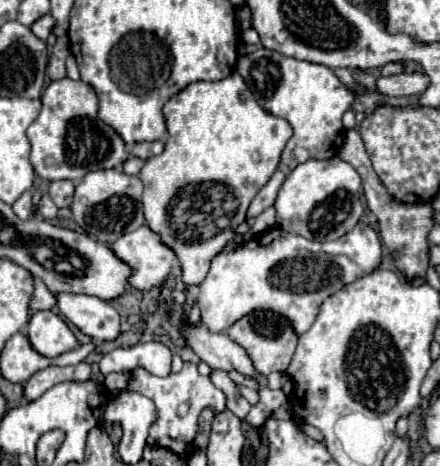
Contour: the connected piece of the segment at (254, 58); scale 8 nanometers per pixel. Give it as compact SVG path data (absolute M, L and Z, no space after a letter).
M260 47L254 53L240 57L234 69L248 81L248 87L264 109L292 125L294 135L282 153L282 165L294 169L308 159L330 159L340 153L346 135L342 115L352 109L354 93L330 67L284 57L276 51Z

